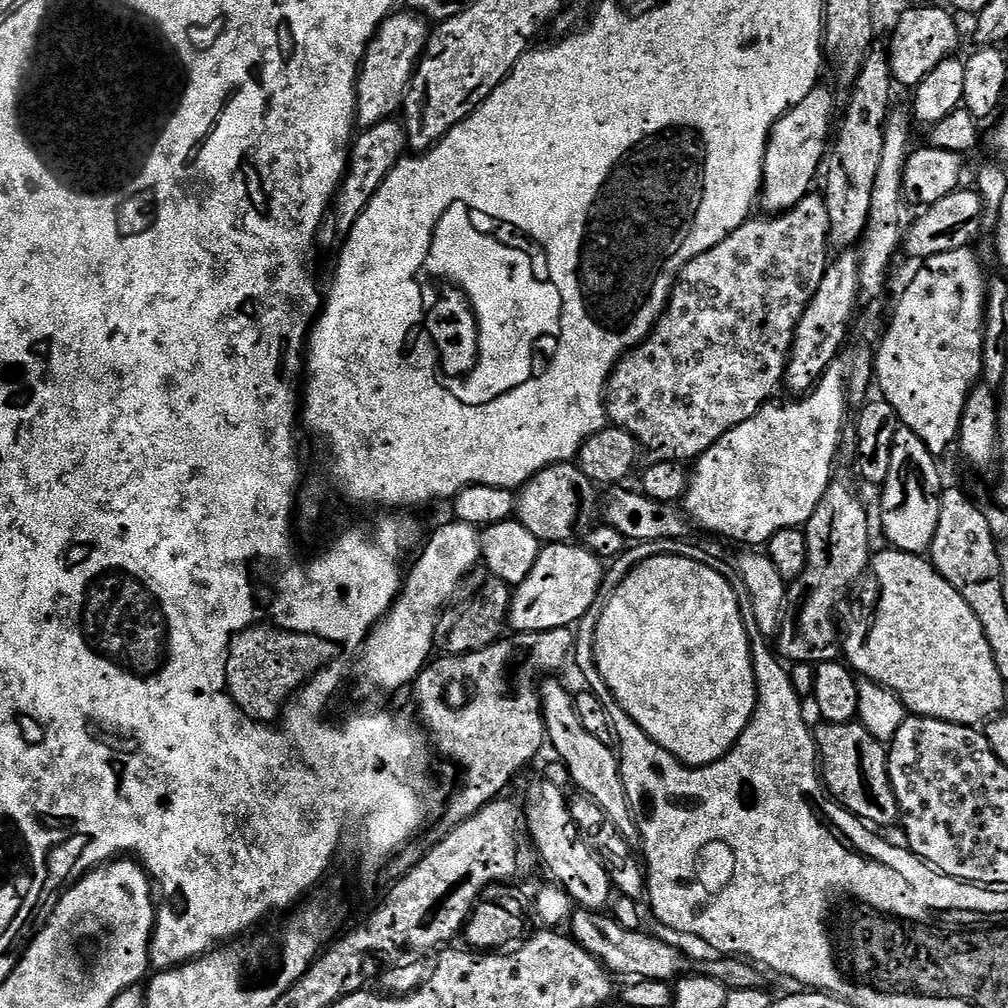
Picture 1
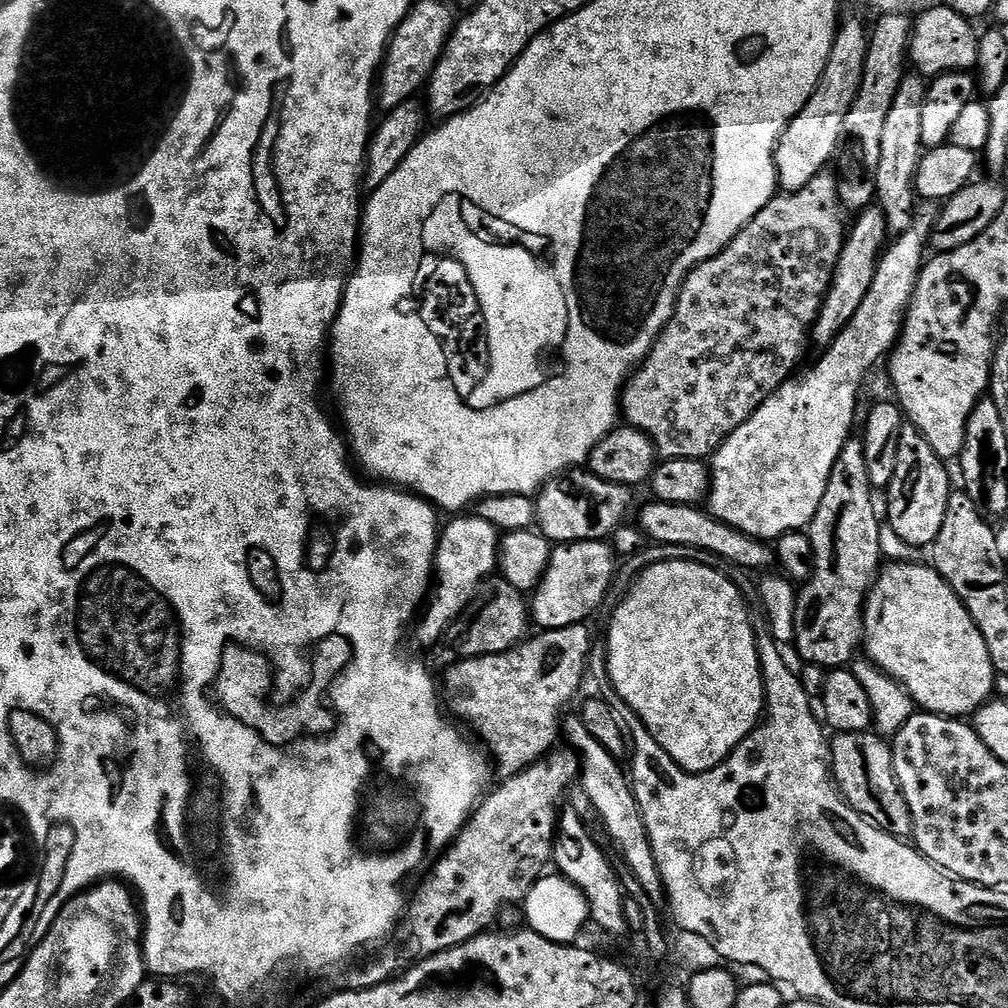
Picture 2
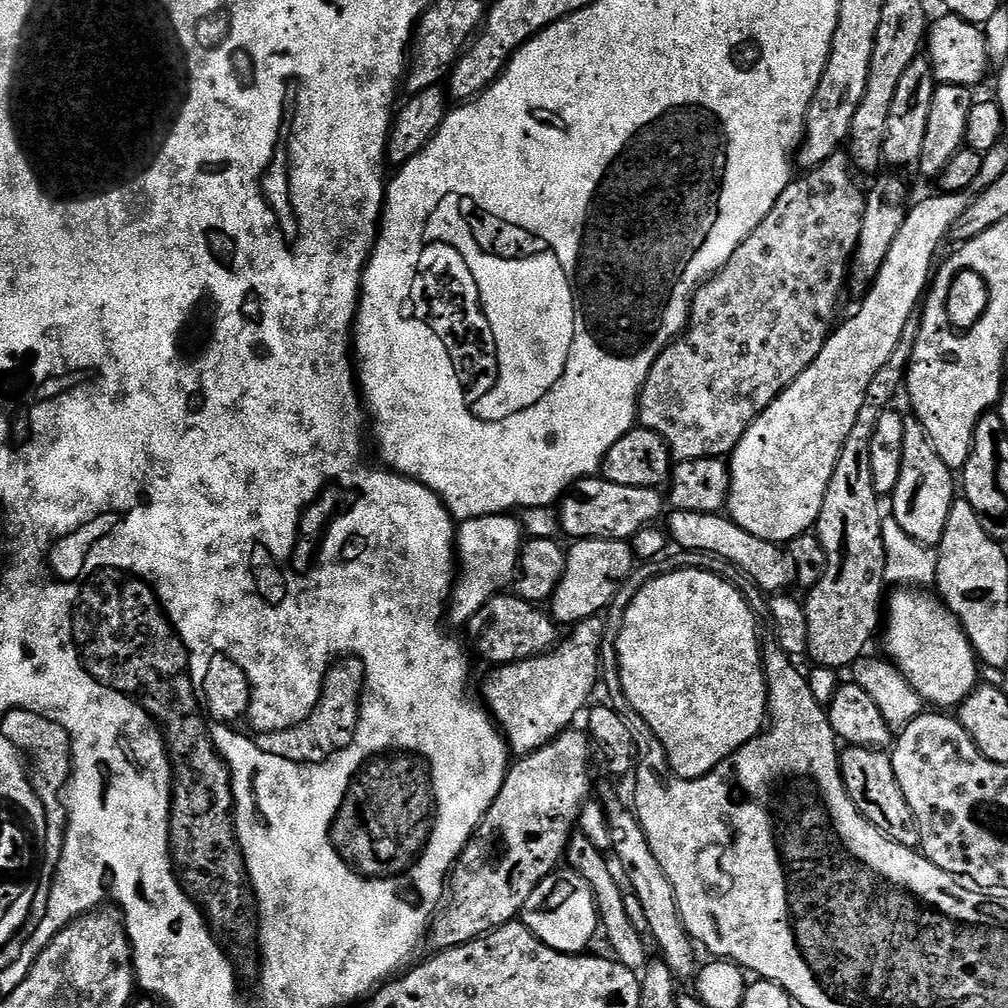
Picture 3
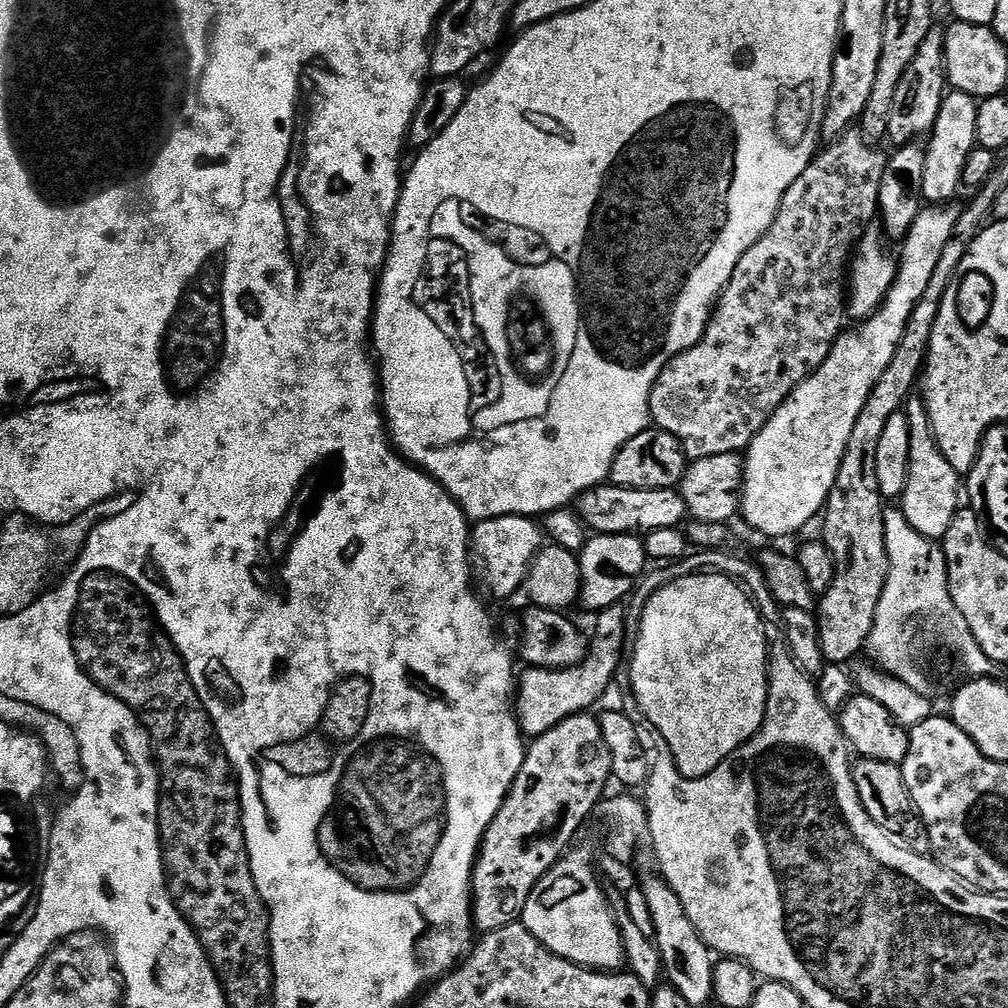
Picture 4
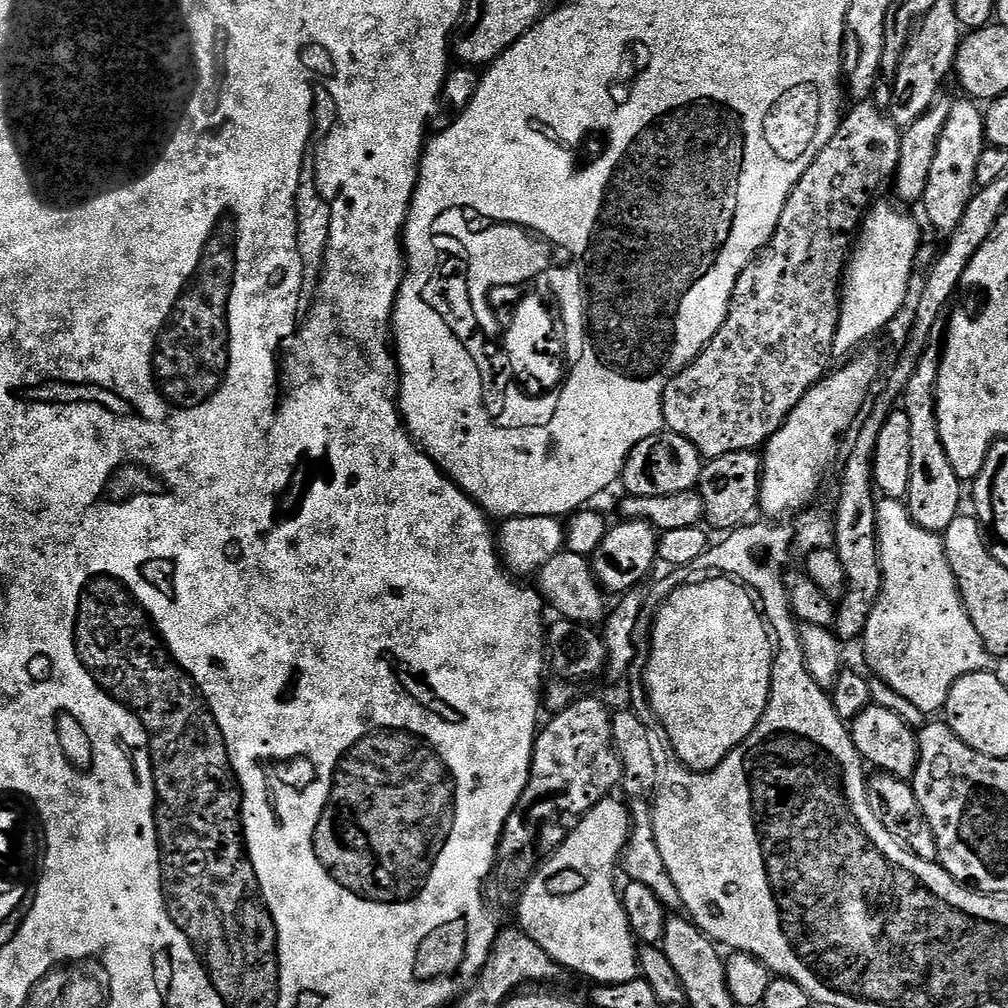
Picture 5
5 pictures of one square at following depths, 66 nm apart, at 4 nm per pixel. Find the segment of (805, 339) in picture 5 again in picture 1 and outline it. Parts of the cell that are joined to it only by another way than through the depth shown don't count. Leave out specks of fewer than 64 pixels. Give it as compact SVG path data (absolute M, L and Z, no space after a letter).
M809 194L802 198L793 208L779 214L763 214L750 218L738 230L734 230L718 246L698 254L686 266L681 268L676 285L672 287L672 297L668 299L668 306L661 314L659 322L652 327L650 333L637 348L624 353L616 368L612 371L612 377L608 380L606 389L606 416L617 428L625 428L641 449L649 448L656 460L679 460L681 462L695 461L701 456L718 438L722 438L730 430L737 428L742 422L754 418L759 408L764 407L773 399L772 396L784 383L784 371L788 365L788 355L794 342L794 334L800 319L806 314L806 308L814 298L822 278L826 274L830 263L830 210L823 195Z

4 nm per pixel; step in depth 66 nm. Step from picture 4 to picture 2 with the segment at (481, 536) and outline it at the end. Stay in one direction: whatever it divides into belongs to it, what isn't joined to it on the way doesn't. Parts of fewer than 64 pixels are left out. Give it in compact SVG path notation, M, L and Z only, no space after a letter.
M460 514L449 520L452 521L449 524L447 521L443 525L440 541L436 547L434 576L438 583L435 585L434 595L423 609L424 617L422 617L423 612L419 617L420 625L418 625L419 620L415 625L416 640L420 644L436 644L439 640L441 643L448 627L464 614L464 609L475 601L477 590L498 568L502 539L499 528L475 514Z

